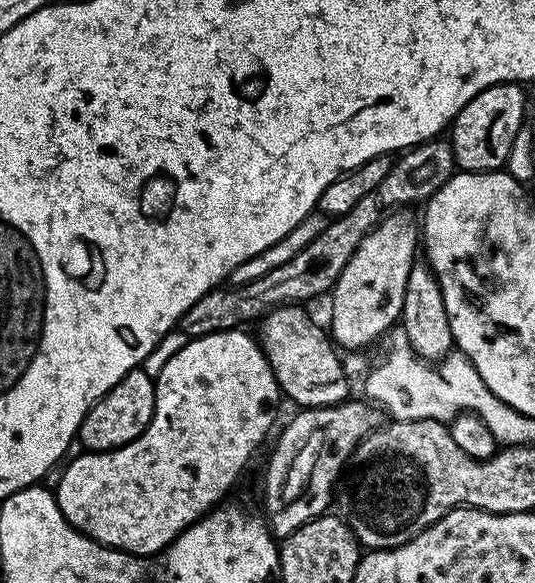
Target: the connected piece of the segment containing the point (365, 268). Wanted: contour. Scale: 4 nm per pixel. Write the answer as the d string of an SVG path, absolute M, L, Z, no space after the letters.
M399 208L383 216L378 221L378 226L372 228L372 232L364 236L364 240L360 240L360 248L352 252L352 260L344 264L344 272L340 272L336 280L328 298L328 333L343 351L358 350L361 346L376 341L402 317L408 272L412 272L416 261L414 253L417 250L419 253L420 250L420 222L410 212L409 209Z

